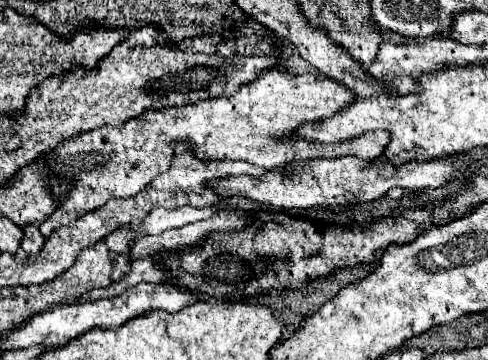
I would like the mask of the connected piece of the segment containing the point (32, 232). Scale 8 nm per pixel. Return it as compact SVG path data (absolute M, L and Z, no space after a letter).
M28 224L22 228L24 236L22 236L22 242L20 242L20 248L26 252L26 254L38 254L46 242L46 238L40 234L38 226L36 224Z

